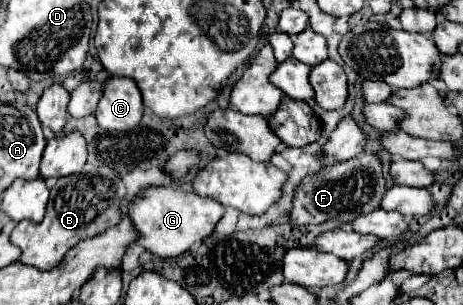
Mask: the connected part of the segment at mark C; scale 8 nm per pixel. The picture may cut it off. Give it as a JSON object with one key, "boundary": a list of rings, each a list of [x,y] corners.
{"boundary":[[[106,77],[96,109],[98,125],[106,131],[130,131],[144,113],[138,85],[128,77]]]}

